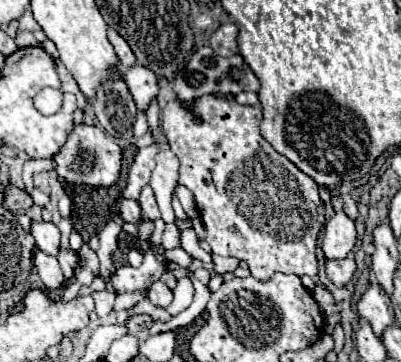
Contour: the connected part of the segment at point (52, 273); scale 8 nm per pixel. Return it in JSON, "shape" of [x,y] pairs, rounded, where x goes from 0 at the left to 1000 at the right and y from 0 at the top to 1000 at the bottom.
{"shape":[[[90,693],[85,732],[90,732],[95,765],[105,771],[115,798],[145,798],[160,782],[160,760],[155,760],[155,743],[150,743],[150,727],[140,710],[125,710],[105,693]]]}

